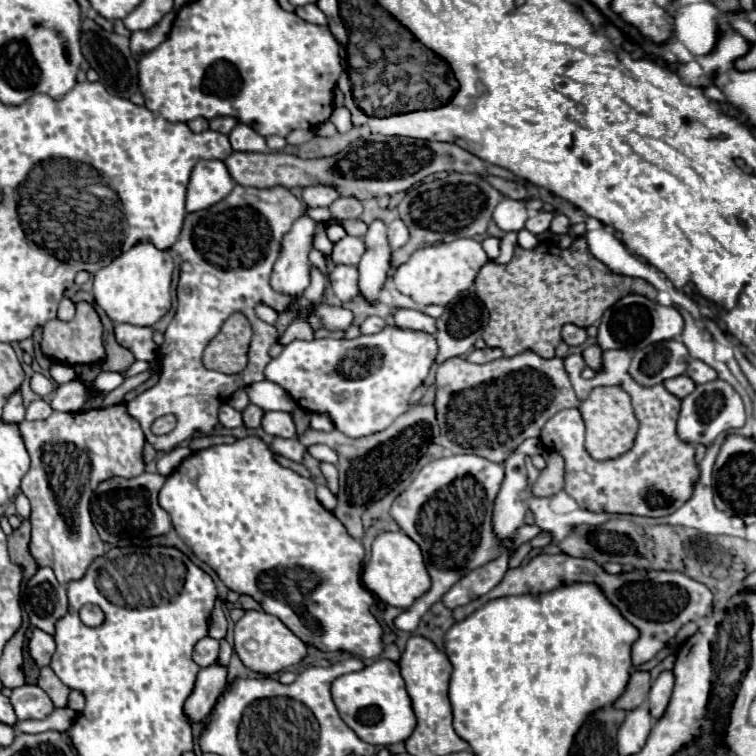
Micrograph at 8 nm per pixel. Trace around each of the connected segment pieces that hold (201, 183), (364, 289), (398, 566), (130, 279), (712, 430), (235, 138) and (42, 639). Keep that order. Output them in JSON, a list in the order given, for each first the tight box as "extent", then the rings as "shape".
[{"extent":[187,160,235,212],"shape":[[[199,160],[187,188],[187,212],[205,210],[223,200],[235,188],[235,180],[221,160]]]},{"extent":[357,220,391,302],"shape":[[[373,220],[363,240],[365,244],[369,244],[369,252],[365,252],[365,256],[361,258],[361,264],[357,266],[359,268],[359,288],[367,300],[375,302],[385,284],[387,270],[389,270],[389,256],[391,256],[385,222]]]},{"extent":[363,530,431,608],"shape":[[[401,530],[383,532],[373,540],[373,554],[369,564],[363,570],[363,582],[385,604],[397,606],[397,608],[409,608],[431,586],[431,578],[425,568],[425,560],[419,544]]]},{"extent":[93,242,173,326],"shape":[[[139,242],[95,274],[93,296],[113,322],[153,326],[171,308],[173,268],[169,250],[159,250],[149,242]]]},{"extent":[677,378,745,446],"shape":[[[721,378],[697,386],[687,398],[681,400],[681,414],[679,414],[677,432],[679,432],[681,440],[685,440],[685,442],[709,446],[721,432],[735,430],[735,428],[739,428],[743,424],[745,424],[745,406],[743,406],[743,400],[733,390],[733,386],[727,384]]]},{"extent":[229,124,267,152],"shape":[[[237,124],[237,128],[233,128],[233,132],[229,134],[229,140],[237,152],[265,152],[267,150],[265,138],[247,124]]]},{"extent":[29,628,55,668],"shape":[[[33,628],[33,636],[29,640],[29,650],[31,650],[31,656],[37,662],[37,666],[41,666],[41,668],[49,666],[51,656],[55,652],[55,640],[53,640],[53,636],[45,634],[43,630]]]}]

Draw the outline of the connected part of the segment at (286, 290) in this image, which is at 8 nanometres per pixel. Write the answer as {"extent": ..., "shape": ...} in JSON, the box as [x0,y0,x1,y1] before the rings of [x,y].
{"extent":[271,216,317,300],"shape":[[[301,216],[293,222],[293,228],[289,230],[289,236],[285,236],[285,248],[281,248],[281,256],[277,258],[277,264],[271,274],[271,286],[275,292],[291,296],[293,300],[303,296],[303,290],[309,286],[309,250],[313,248],[313,234],[315,234],[317,222],[309,216]]]}

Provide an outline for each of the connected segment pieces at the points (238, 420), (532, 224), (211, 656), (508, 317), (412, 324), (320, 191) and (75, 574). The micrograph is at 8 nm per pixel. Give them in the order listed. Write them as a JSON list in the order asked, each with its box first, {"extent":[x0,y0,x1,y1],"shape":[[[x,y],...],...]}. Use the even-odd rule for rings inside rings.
[{"extent":[219,404,243,428],"shape":[[[223,404],[221,410],[219,410],[219,422],[225,428],[237,428],[237,426],[243,424],[243,418],[241,418],[241,412],[237,412],[235,408],[231,408],[229,404]]]},{"extent":[525,210,553,236],"shape":[[[541,210],[541,212],[533,214],[533,216],[525,222],[525,228],[527,228],[531,234],[539,236],[539,234],[543,234],[543,232],[547,232],[547,230],[549,230],[551,220],[553,220],[553,214],[551,214],[551,212]]]},{"extent":[193,636,219,668],"shape":[[[205,636],[201,638],[197,644],[195,644],[195,652],[193,652],[193,660],[205,668],[209,664],[215,664],[217,662],[217,656],[219,656],[219,642],[211,636]]]},{"extent":[475,238,657,358],"shape":[[[577,238],[571,248],[563,250],[555,242],[541,242],[535,250],[515,248],[511,262],[487,262],[475,278],[477,296],[489,306],[489,322],[483,332],[487,346],[501,348],[507,358],[533,350],[541,358],[553,358],[561,342],[563,324],[587,328],[597,324],[607,308],[627,294],[657,298],[657,290],[641,280],[617,276],[605,268],[587,248],[585,238]]]},{"extent":[395,310,437,334],"shape":[[[395,310],[395,324],[399,328],[409,328],[409,330],[419,330],[427,334],[435,334],[437,326],[435,320],[423,312],[417,310]]]},{"extent":[303,188,337,208],"shape":[[[305,188],[303,190],[303,200],[309,208],[317,206],[329,206],[337,198],[335,188]]]},{"extent":[21,404,145,584],"shape":[[[123,404],[87,412],[53,412],[47,420],[39,422],[21,422],[21,434],[25,436],[25,446],[31,456],[31,468],[21,482],[23,494],[31,502],[31,554],[39,566],[53,568],[57,580],[67,584],[71,580],[81,580],[89,568],[89,564],[105,554],[105,544],[97,536],[97,530],[91,522],[89,500],[99,482],[109,480],[113,476],[133,478],[139,476],[145,466],[141,460],[141,450],[145,444],[145,436],[141,426],[125,412]]]}]

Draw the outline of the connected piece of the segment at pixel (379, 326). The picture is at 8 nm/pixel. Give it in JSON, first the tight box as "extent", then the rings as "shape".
{"extent":[361,316,387,334],"shape":[[[371,316],[361,324],[361,330],[363,330],[363,334],[375,334],[375,332],[381,332],[385,326],[387,326],[387,322],[383,318]]]}

